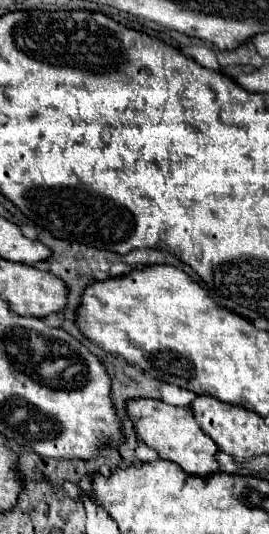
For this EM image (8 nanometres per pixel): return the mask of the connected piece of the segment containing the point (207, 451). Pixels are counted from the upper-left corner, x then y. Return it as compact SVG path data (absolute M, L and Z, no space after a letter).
M139 398L139 400L129 400L129 414L131 420L135 422L139 438L147 446L155 448L163 460L171 460L179 464L183 470L187 470L189 474L197 474L197 476L209 476L213 472L219 472L219 462L215 458L219 448L197 426L191 408L179 408L151 398Z

